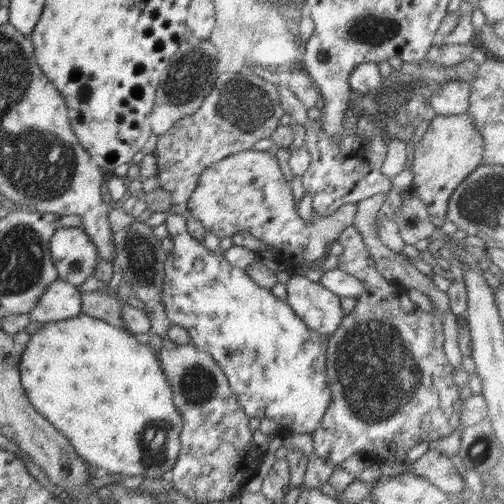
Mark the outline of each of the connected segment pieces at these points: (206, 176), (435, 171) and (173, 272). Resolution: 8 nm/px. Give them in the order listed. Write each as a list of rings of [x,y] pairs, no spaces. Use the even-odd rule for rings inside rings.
[[[274,149],[238,152],[205,168],[190,195],[187,209],[218,238],[232,237],[240,230],[250,232],[269,246],[274,258],[295,268],[303,264],[317,266],[329,254],[331,244],[344,229],[353,225],[355,216],[359,214],[358,204],[346,204],[332,216],[322,217],[316,213],[311,221],[302,220],[294,208],[290,182],[280,171]]]
[[[468,114],[460,116],[440,116],[432,119],[424,139],[414,146],[412,162],[413,191],[430,216],[430,221],[436,227],[441,227],[448,221],[448,200],[456,187],[483,162],[484,144],[480,132],[474,128],[473,120]]]
[[[168,212],[166,226],[170,233],[169,238],[174,242],[172,252],[168,259],[164,261],[164,284],[162,285],[161,302],[163,302],[167,317],[172,325],[178,325],[185,328],[191,338],[191,346],[196,346],[200,351],[208,353],[223,370],[227,376],[230,388],[234,391],[239,405],[249,418],[272,418],[278,427],[284,430],[290,430],[294,434],[312,434],[320,430],[321,420],[327,411],[328,404],[331,401],[331,390],[326,370],[326,354],[328,352],[328,335],[320,334],[311,328],[308,328],[304,321],[290,308],[290,305],[272,294],[271,289],[262,288],[256,284],[243,269],[232,266],[222,255],[216,255],[207,249],[202,242],[196,240],[188,231],[185,223],[186,219],[176,213]]]

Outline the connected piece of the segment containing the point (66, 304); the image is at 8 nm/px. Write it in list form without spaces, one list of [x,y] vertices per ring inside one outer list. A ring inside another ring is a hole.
[[[57,278],[44,291],[39,303],[29,312],[30,320],[47,323],[74,318],[81,313],[79,287]]]

